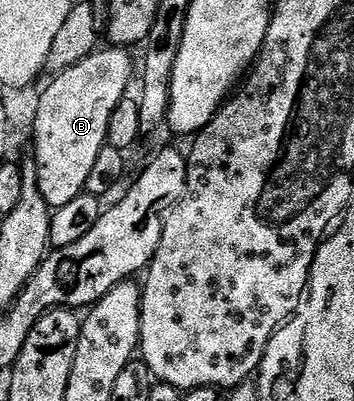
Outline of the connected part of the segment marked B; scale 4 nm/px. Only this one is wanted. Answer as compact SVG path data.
M104 46L99 50L89 54L86 58L82 58L82 62L78 62L74 66L70 66L65 72L55 73L51 77L52 81L48 84L48 89L40 96L40 101L36 104L36 125L32 128L32 136L36 139L36 157L34 163L36 165L36 173L38 174L38 190L42 190L42 198L46 198L49 208L55 210L66 206L66 202L74 202L74 198L78 198L86 186L86 178L90 178L90 169L94 167L94 161L98 159L98 150L102 150L104 145L108 143L108 126L110 124L110 114L118 106L118 102L125 99L128 83L133 83L134 68L132 72L132 60L127 51L123 48L115 46Z

